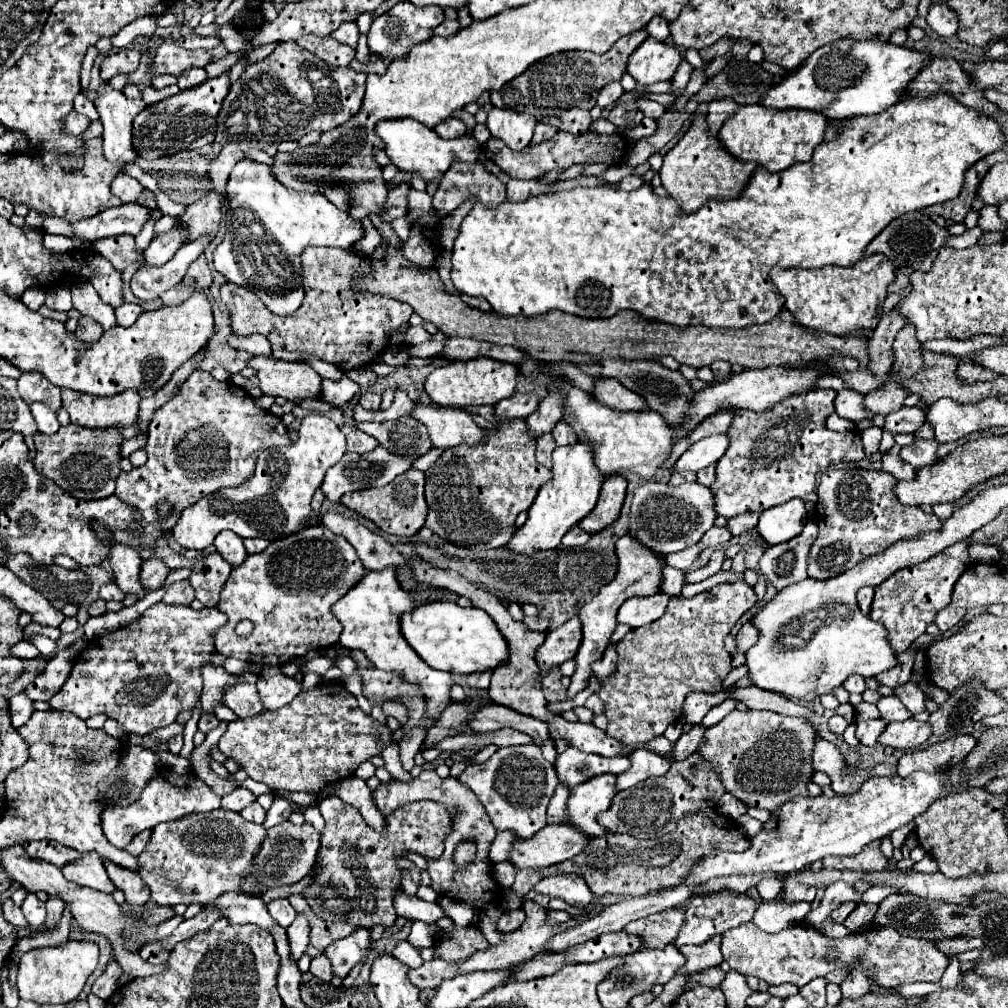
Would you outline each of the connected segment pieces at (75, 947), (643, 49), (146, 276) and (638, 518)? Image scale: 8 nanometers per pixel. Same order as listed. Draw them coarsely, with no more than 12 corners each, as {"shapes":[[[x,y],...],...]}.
{"shapes":[[[68,940],[26,952],[18,992],[36,1004],[78,998],[98,944]],[[646,38],[628,60],[640,84],[670,80],[682,56],[676,46]],[[210,236],[184,244],[164,266],[142,266],[130,280],[138,300],[176,286]],[[710,484],[636,488],[628,534],[656,554],[694,546],[712,528]]]}

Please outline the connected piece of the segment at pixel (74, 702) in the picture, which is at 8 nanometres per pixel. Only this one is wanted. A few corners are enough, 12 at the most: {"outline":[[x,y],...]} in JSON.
{"outline":[[218,608],[90,640],[48,704],[148,734],[192,710]]}

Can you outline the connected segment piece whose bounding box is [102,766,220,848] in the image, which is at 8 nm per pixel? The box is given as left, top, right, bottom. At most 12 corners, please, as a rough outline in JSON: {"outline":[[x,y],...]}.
{"outline":[[162,768],[136,802],[102,812],[114,846],[142,830],[220,808],[194,772]]}

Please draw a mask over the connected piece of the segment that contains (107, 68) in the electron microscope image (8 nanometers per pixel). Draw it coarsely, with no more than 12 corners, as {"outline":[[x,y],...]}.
{"outline":[[116,50],[100,66],[100,78],[132,74],[140,52]]}

